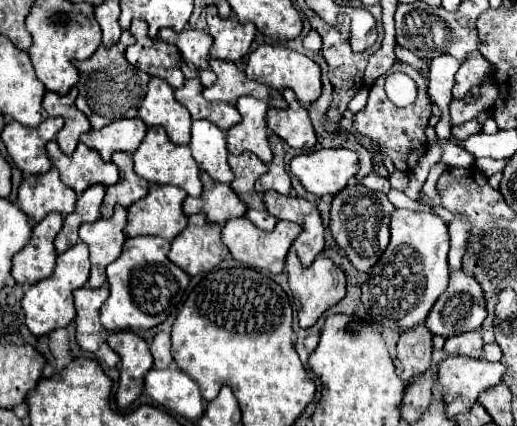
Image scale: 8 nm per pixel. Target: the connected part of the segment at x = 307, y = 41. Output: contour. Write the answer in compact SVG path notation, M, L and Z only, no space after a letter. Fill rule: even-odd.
M311 29L311 31L305 35L303 45L305 45L305 49L309 49L309 51L313 51L313 53L321 53L321 37L319 37L319 33L317 33L315 29Z

